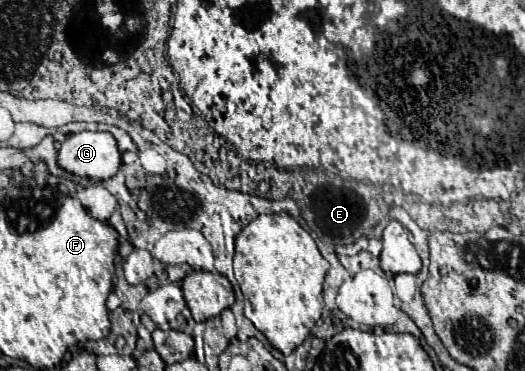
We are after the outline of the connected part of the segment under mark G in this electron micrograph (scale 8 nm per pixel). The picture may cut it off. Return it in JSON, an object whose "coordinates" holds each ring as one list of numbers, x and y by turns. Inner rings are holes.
{"coordinates":[[81,131,59,147,59,165,69,173,105,181,121,167,121,151,109,131]]}

